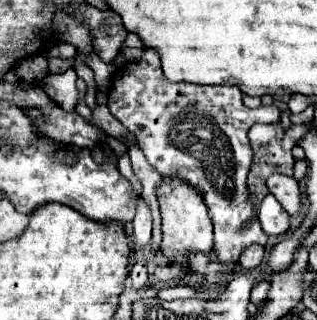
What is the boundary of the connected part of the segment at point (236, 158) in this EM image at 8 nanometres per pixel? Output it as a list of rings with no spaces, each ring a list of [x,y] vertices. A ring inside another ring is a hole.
[[[145,49],[139,61],[125,63],[113,77],[111,95],[107,107],[129,133],[135,135],[137,145],[145,153],[147,161],[157,169],[161,177],[179,179],[197,189],[209,209],[209,217],[215,227],[213,251],[221,263],[239,261],[247,245],[267,243],[267,233],[261,229],[253,215],[253,195],[247,185],[253,151],[247,139],[247,131],[255,123],[279,123],[281,109],[277,105],[263,105],[263,109],[249,109],[241,103],[241,89],[233,85],[195,85],[195,83],[171,83],[161,71],[161,59],[157,49]]]

